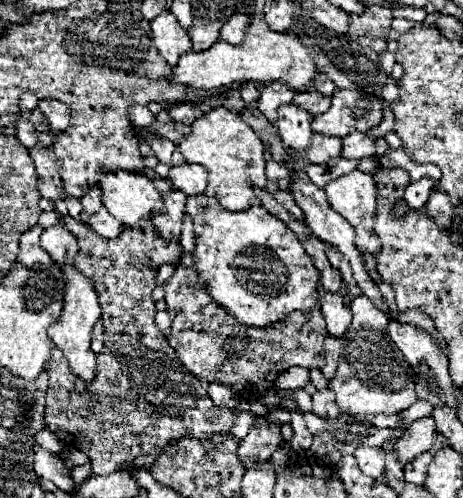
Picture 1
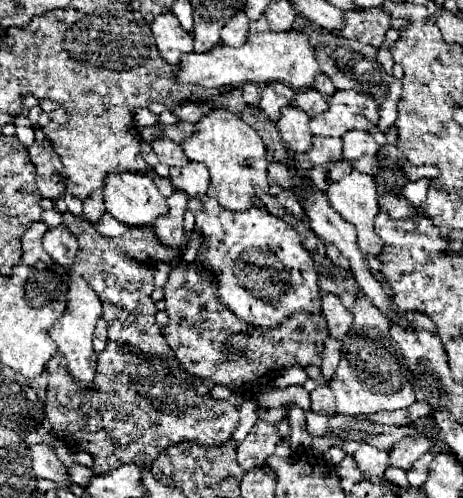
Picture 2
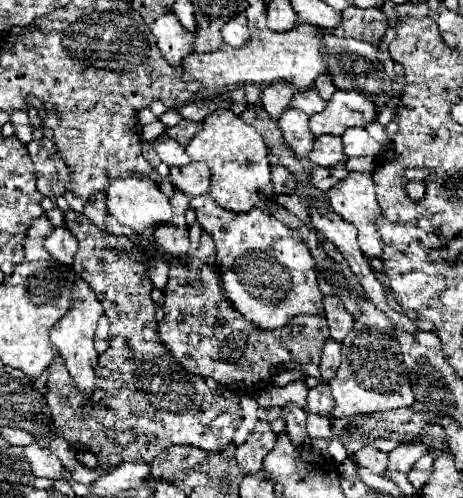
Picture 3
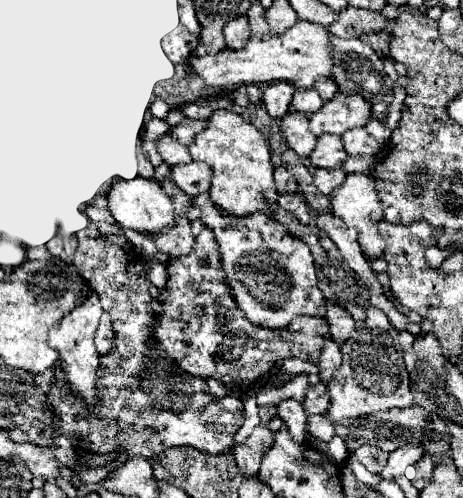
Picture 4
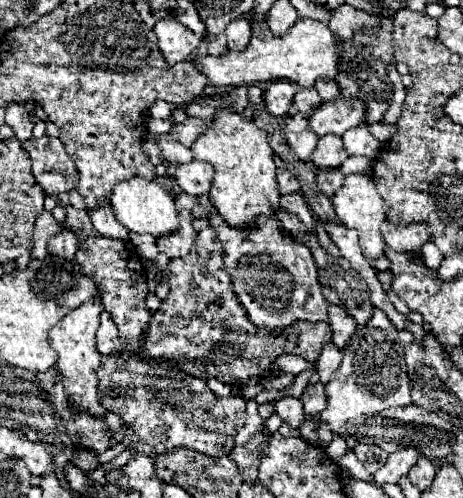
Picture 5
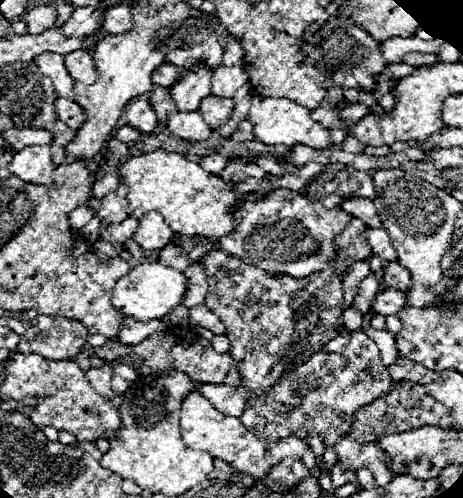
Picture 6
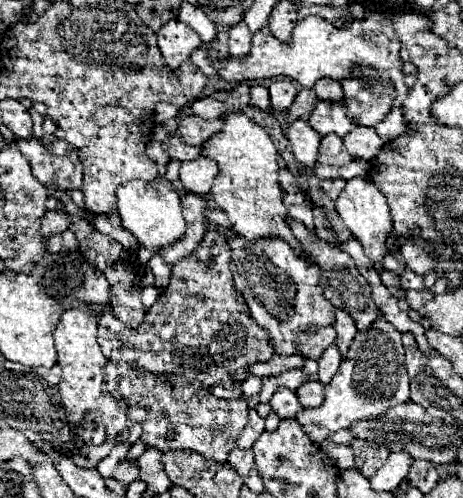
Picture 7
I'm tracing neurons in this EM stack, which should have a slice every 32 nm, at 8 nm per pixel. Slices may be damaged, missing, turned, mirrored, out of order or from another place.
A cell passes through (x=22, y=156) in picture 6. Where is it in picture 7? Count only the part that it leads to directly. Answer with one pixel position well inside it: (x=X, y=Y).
(x=177, y=41)

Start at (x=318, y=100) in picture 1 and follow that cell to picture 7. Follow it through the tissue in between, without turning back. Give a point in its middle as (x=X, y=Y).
(x=304, y=104)

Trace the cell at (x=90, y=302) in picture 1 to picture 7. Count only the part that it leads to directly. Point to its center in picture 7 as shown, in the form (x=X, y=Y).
(x=82, y=390)

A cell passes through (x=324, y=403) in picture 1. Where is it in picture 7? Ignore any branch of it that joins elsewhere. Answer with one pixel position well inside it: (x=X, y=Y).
(x=311, y=394)

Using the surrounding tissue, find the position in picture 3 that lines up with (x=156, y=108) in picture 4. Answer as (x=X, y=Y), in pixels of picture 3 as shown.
(x=156, y=108)

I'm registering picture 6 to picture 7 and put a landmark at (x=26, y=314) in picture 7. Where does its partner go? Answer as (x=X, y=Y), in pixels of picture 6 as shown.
(x=156, y=451)

